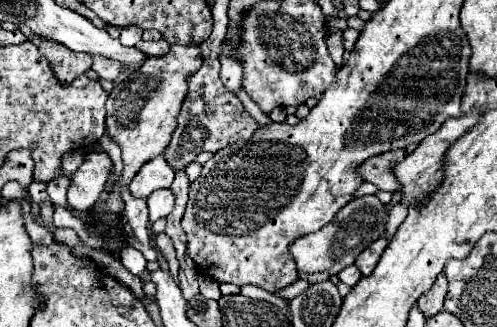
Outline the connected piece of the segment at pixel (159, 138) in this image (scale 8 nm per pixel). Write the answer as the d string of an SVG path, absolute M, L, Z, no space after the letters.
M173 46L171 52L159 58L149 58L143 62L143 66L133 72L127 80L115 84L107 98L107 136L121 148L123 152L123 172L121 178L113 184L113 190L109 192L107 200L97 200L93 206L93 218L95 222L101 222L107 212L123 216L125 202L121 198L121 186L129 186L139 168L155 158L155 154L161 154L167 144L171 142L171 134L177 124L179 108L183 102L183 96L187 94L185 78L191 72L197 72L201 64L201 52L199 46Z

